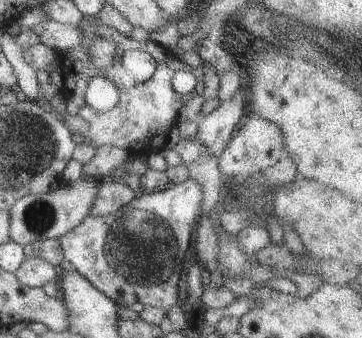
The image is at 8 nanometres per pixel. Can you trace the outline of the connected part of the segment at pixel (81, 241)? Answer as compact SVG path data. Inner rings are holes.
M190 177L179 184L173 183L168 189L158 190L157 192L150 192L148 194L139 193L139 195L137 195L131 202L128 202L125 206L118 208L114 213L105 216L84 216L76 227L68 230L59 238L59 245L62 249L63 258L73 265L76 273L84 277L84 279L88 281L94 289L100 291L105 297L108 297L108 299L110 299L116 306L129 308L130 304L140 302L144 307L155 306L170 309L176 303L176 282L178 281L182 264L184 261L187 261L184 257L184 251L186 251L189 245L191 245L190 231L192 231L194 221L197 221L201 201L201 186L196 182L196 180L193 180Z

